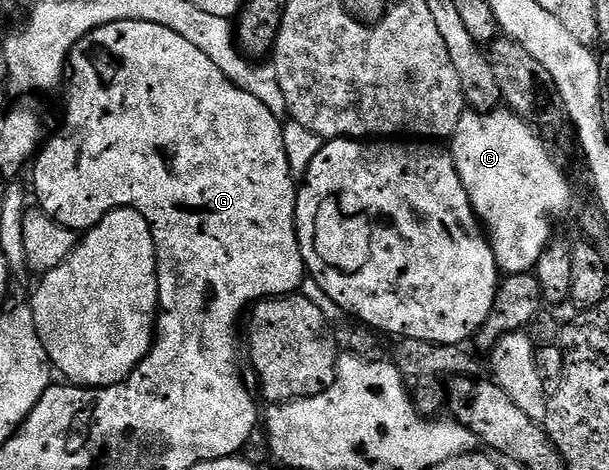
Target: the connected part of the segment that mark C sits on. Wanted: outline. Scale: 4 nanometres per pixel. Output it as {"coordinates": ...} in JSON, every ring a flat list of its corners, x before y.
{"coordinates":[[467,110,463,112,452,137,452,155,460,182,464,182,464,190,468,190,474,214,490,241,498,271,506,276,537,269,544,250,555,235,554,220,560,219,570,208,570,184,561,166,550,157,541,138,534,125,527,124,517,113,509,110,495,110,485,114]]}

